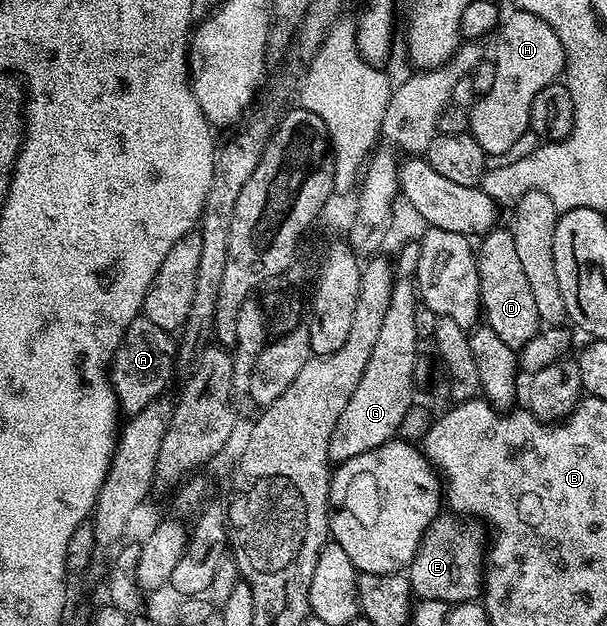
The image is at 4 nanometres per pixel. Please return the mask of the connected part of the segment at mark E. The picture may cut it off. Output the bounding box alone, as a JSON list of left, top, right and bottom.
[407,516,487,604]

